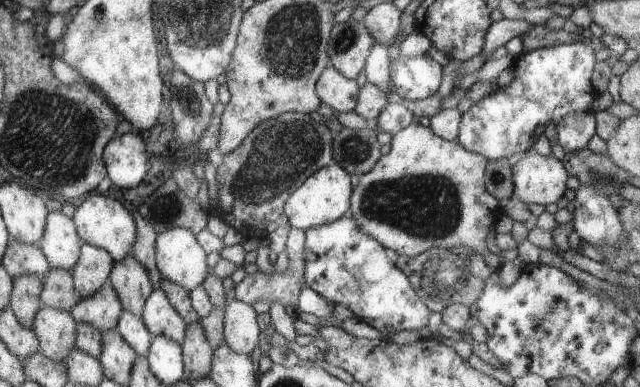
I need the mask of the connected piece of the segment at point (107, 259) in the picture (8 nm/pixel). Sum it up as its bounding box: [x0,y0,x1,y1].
[72,242,115,300]

